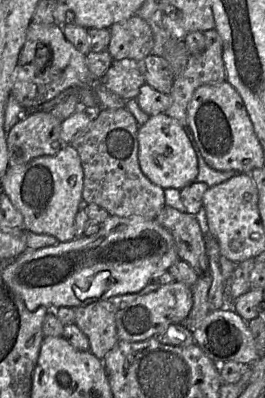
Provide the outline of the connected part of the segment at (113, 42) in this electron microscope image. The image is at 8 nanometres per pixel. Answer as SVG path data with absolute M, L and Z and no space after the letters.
M132 16L110 27L107 51L113 60L142 60L151 54L154 36L149 24L139 16Z

